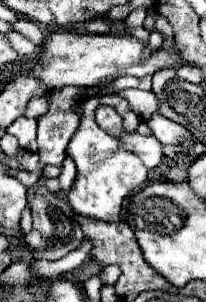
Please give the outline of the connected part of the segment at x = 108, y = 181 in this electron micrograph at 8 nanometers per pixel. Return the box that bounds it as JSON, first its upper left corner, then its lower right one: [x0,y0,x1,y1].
[67,94,147,222]

